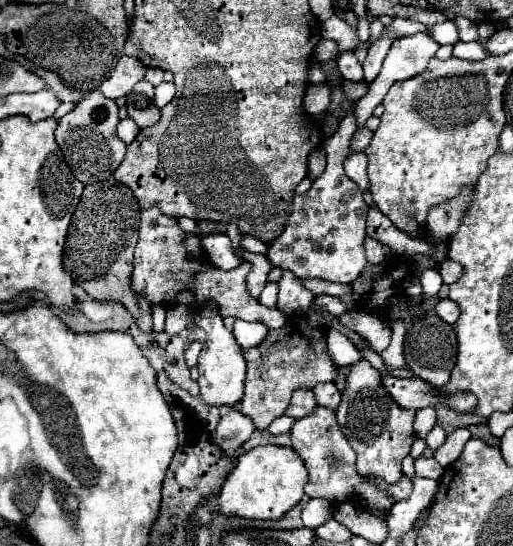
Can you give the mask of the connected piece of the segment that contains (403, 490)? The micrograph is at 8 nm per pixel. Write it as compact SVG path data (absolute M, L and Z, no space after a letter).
M403 476L397 484L393 484L393 486L391 486L391 484L385 484L383 480L375 480L375 478L371 478L371 482L377 484L377 486L381 486L385 492L389 492L397 502L399 502L399 500L405 500L405 498L411 494L411 488L413 488L411 480L405 478L405 476Z

